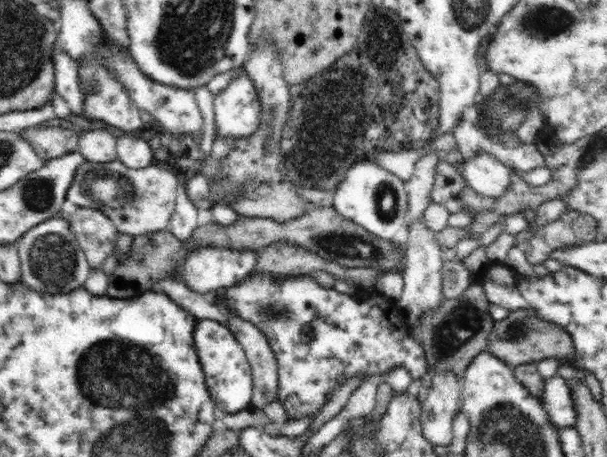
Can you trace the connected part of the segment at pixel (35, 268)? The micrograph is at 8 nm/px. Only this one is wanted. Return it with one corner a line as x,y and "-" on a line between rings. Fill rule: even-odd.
58,215
54,218
44,220
38,225
31,227
28,231
25,231
23,235
19,237
16,247
19,251
21,264
21,281
26,287
34,289
39,293
48,293
49,295
70,293
74,291
74,289
83,288
83,284
90,276
91,268
74,234
69,230
69,223

